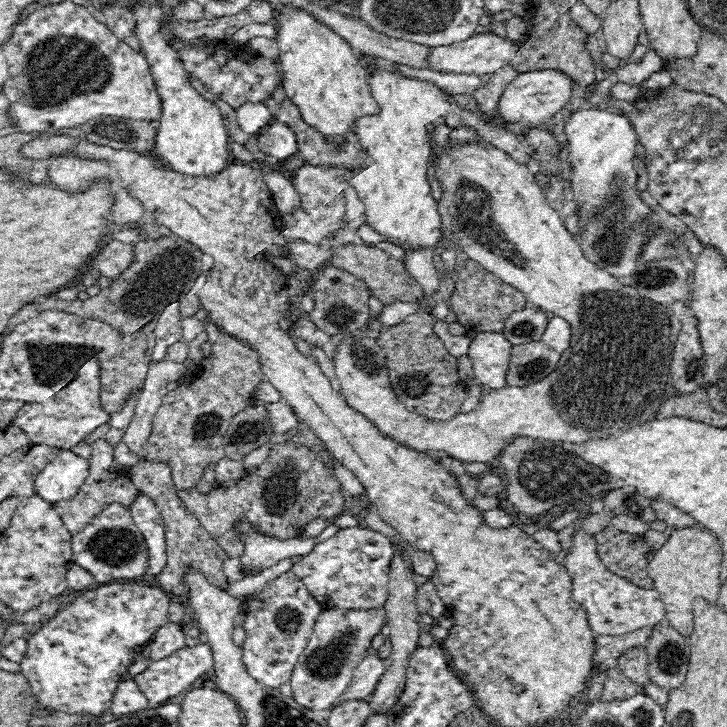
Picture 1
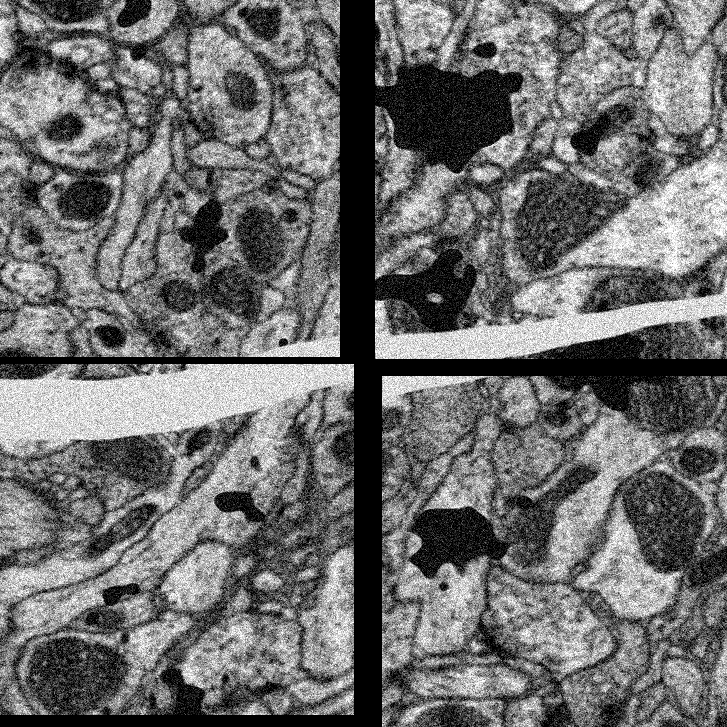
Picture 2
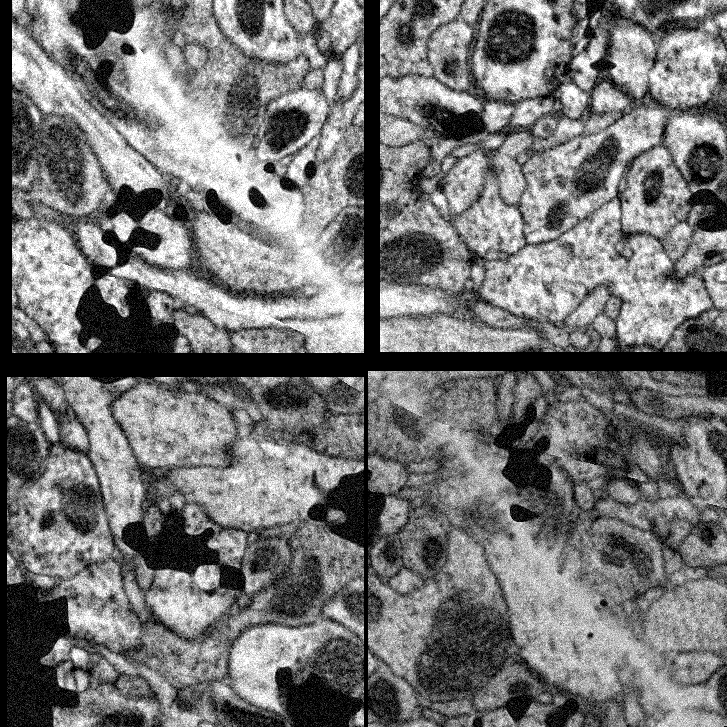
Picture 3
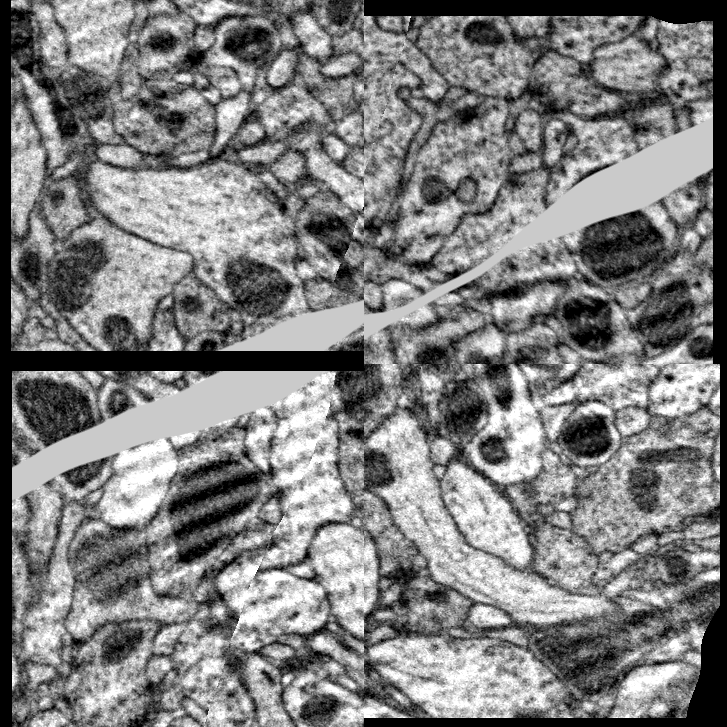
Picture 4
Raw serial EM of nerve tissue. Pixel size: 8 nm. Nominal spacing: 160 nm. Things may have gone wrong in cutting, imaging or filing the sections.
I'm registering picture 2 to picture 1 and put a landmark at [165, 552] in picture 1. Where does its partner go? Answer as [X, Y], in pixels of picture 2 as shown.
[134, 183]

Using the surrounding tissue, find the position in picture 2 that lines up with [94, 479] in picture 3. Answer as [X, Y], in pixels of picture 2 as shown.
[416, 702]

